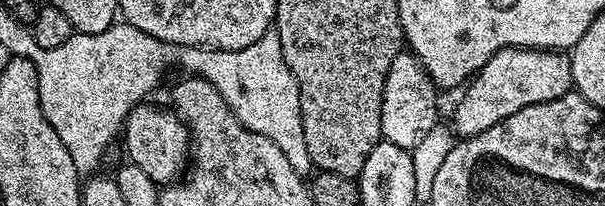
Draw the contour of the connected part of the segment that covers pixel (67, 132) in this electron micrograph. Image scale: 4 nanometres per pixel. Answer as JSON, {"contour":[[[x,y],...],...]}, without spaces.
{"contour":[[[126,21],[115,22],[105,33],[72,33],[65,45],[41,49],[41,54],[31,59],[37,69],[41,109],[65,149],[69,149],[69,157],[73,157],[73,165],[77,165],[80,173],[91,173],[87,171],[94,169],[107,146],[114,139],[116,142],[129,112],[150,96],[147,94],[158,85],[167,67],[178,59],[183,73],[213,84],[241,125],[261,133],[261,137],[269,137],[285,153],[285,161],[293,165],[297,174],[304,177],[312,174],[297,81],[289,73],[289,65],[285,65],[281,37],[277,37],[275,30],[267,31],[253,45],[245,45],[245,49],[213,51],[162,43]]]}

